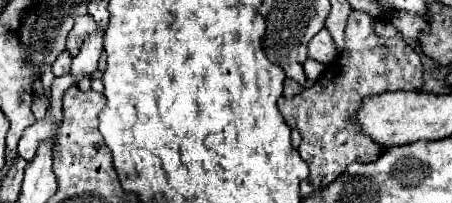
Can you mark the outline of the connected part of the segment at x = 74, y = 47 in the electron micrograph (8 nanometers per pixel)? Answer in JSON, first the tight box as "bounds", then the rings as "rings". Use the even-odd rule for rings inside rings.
{"bounds":[66,16,98,56],"rings":[[[78,16],[74,28],[72,28],[70,36],[68,36],[68,46],[66,46],[66,50],[70,52],[70,56],[76,56],[76,54],[78,54],[78,48],[82,48],[84,38],[86,38],[88,34],[96,32],[96,30],[98,30],[98,26],[96,26],[96,22],[92,20],[92,16]]]}

